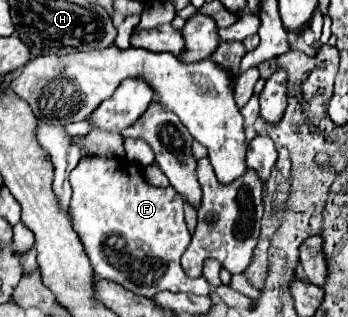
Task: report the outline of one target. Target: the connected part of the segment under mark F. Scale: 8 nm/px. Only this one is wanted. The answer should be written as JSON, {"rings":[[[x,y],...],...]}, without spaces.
{"rings":[[[87,156],[69,174],[73,200],[69,206],[73,228],[79,234],[85,252],[91,260],[91,266],[97,278],[107,278],[139,296],[155,296],[161,290],[177,292],[177,284],[185,282],[185,272],[181,268],[181,254],[191,242],[192,235],[183,218],[183,196],[175,188],[157,188],[151,186],[141,170],[125,158],[99,158]]]}

